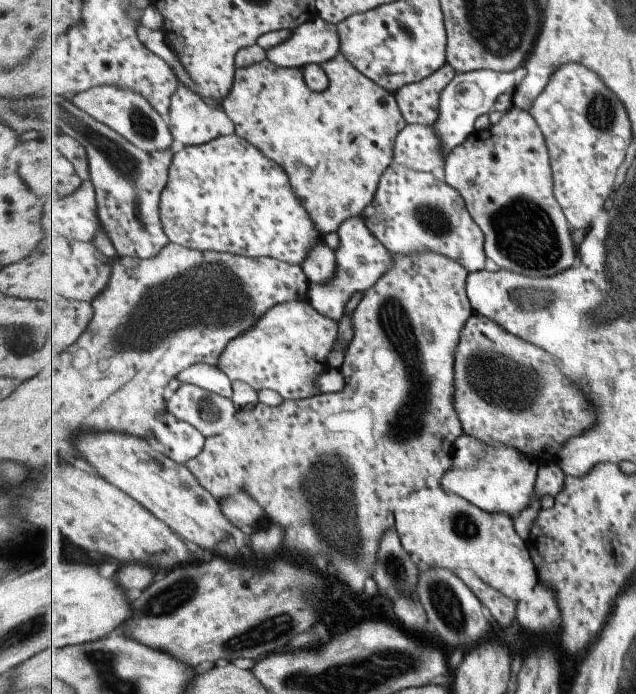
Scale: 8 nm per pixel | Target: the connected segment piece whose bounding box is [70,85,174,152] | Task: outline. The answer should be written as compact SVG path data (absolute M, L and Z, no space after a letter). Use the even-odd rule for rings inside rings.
M105 85L77 93L70 98L83 111L110 126L122 137L128 138L135 146L147 152L169 149L173 144L174 136L170 131L167 117L159 114L144 94L133 89Z

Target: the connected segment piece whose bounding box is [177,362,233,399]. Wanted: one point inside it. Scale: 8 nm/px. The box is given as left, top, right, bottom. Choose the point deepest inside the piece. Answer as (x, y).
(210, 377)

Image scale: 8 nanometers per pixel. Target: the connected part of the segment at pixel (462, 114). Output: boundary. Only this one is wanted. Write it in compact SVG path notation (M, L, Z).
M521 65L514 71L494 71L493 69L479 69L466 73L458 73L448 84L440 96L440 117L434 124L438 134L444 156L448 158L450 152L463 144L475 131L475 122L479 114L489 114L494 110L496 100L502 94L519 88L528 73L527 67Z

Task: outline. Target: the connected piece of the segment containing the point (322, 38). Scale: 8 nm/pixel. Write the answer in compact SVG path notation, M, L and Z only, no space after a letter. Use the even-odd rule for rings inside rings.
M317 16L303 23L294 36L267 51L268 59L280 67L304 67L309 63L324 65L332 61L341 50L338 25Z

